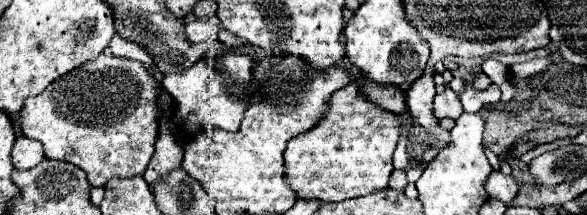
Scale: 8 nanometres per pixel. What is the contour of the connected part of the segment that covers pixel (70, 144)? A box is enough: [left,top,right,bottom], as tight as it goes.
[21,52,161,186]

